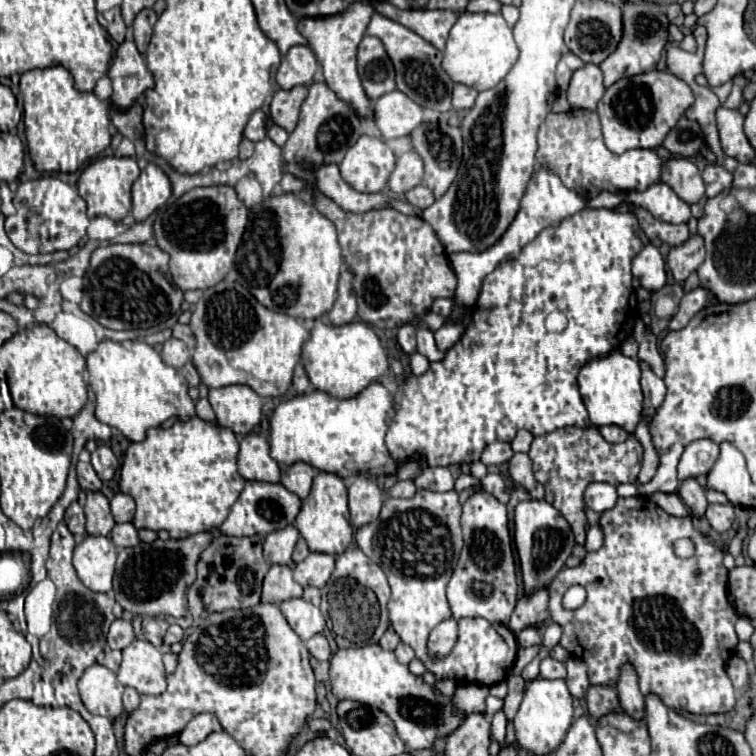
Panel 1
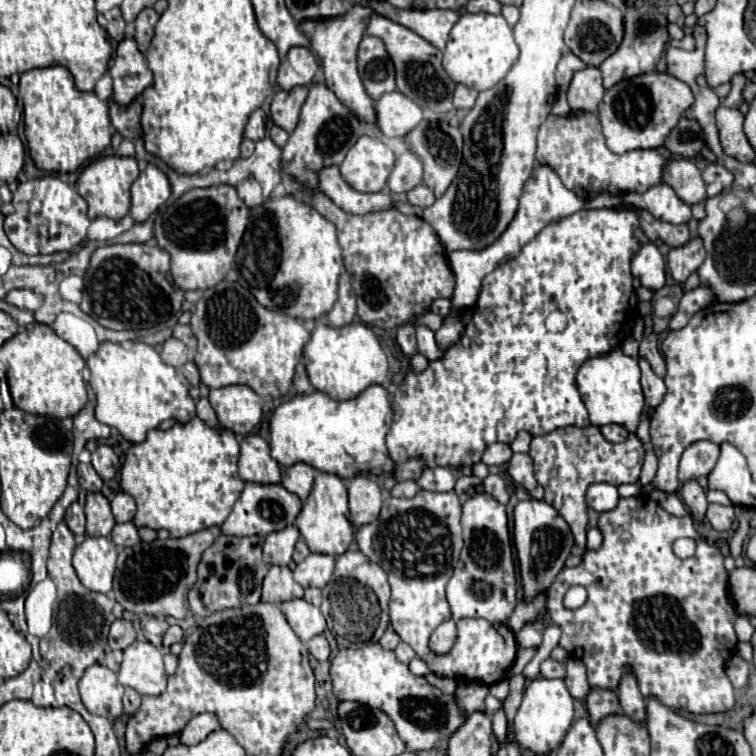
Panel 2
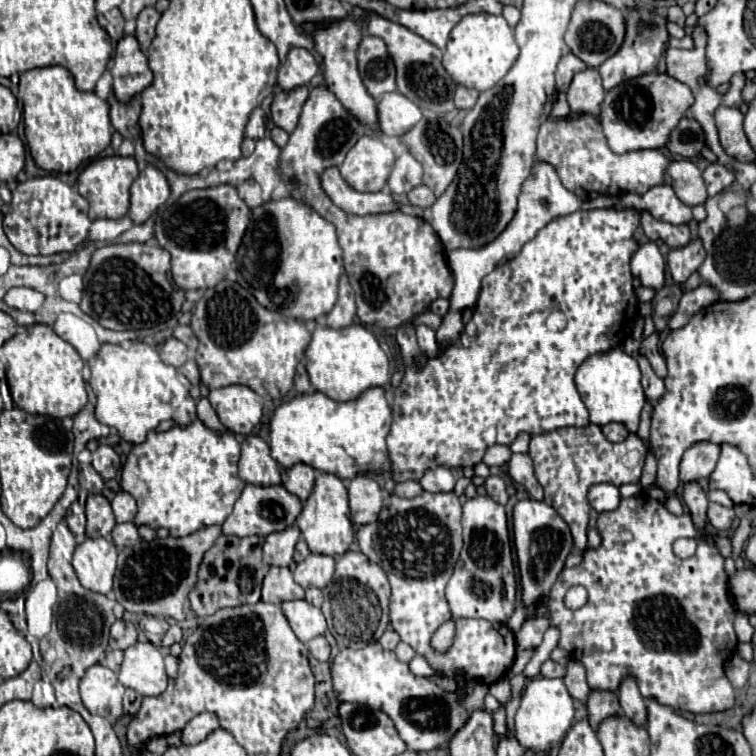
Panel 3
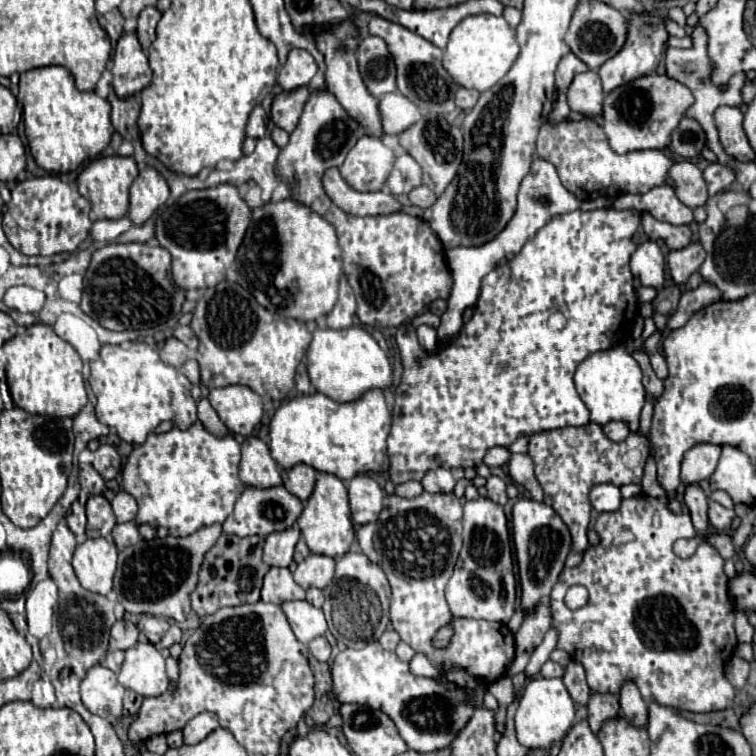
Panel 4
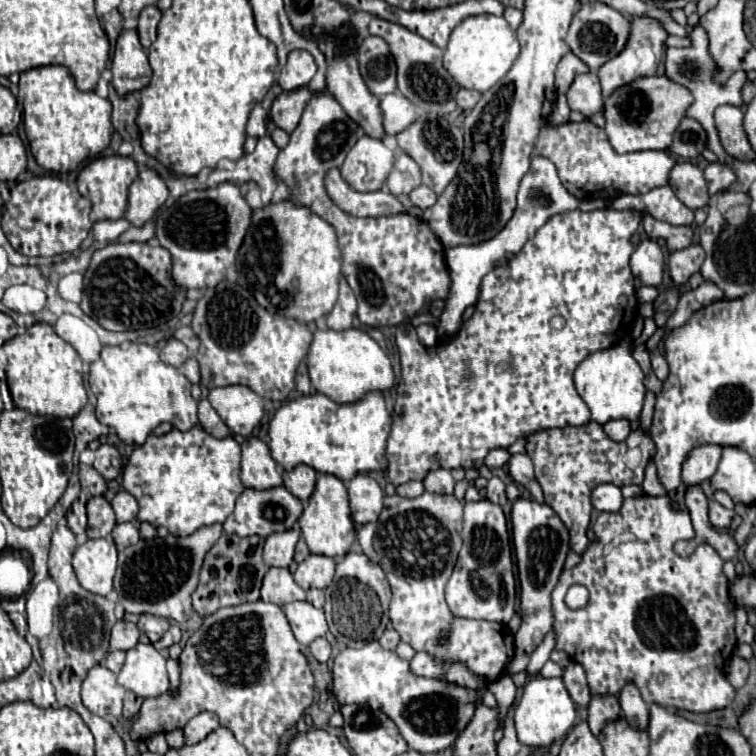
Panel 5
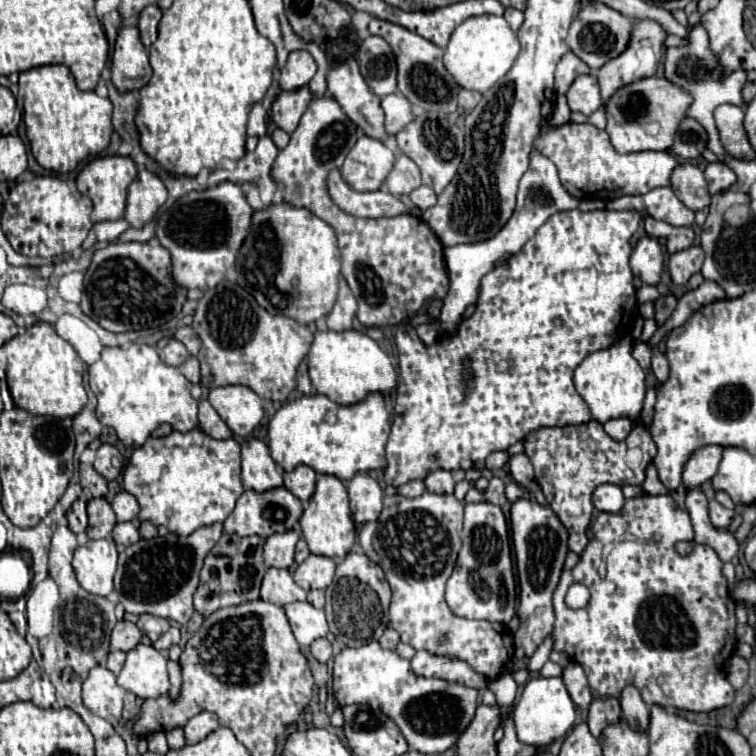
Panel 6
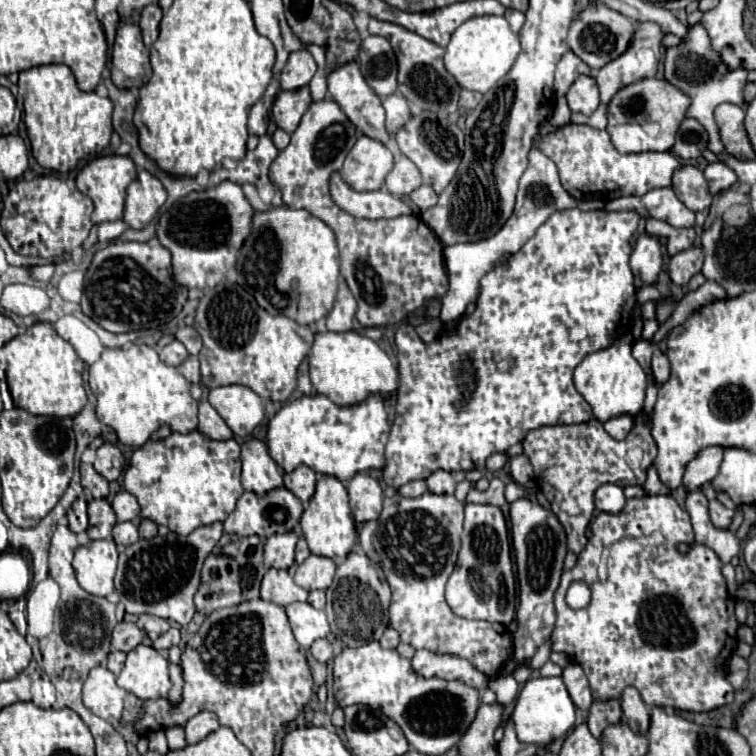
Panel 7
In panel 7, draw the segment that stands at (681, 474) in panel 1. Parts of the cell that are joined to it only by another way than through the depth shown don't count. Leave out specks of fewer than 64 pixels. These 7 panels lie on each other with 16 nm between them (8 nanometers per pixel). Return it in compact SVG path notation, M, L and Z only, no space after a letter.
M716 446L700 452L700 456L696 456L696 460L692 460L692 464L688 464L686 468L684 490L694 492L694 490L700 490L704 484L712 482L720 472L722 456L724 456L724 450Z

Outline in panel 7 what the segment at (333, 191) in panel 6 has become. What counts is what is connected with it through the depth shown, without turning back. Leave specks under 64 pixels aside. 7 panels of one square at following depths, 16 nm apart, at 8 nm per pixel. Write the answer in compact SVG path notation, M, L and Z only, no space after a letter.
M338 172L332 174L330 192L332 192L334 202L342 210L346 210L348 214L352 214L356 218L378 220L378 218L398 218L398 216L414 216L416 214L404 200L392 196L386 190L356 192L338 176Z

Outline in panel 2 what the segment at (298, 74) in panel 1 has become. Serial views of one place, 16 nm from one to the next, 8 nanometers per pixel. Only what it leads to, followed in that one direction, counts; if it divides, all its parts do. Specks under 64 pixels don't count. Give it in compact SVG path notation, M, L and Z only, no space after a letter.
M290 48L286 60L278 68L278 86L292 90L296 86L308 86L318 72L318 62L308 48Z

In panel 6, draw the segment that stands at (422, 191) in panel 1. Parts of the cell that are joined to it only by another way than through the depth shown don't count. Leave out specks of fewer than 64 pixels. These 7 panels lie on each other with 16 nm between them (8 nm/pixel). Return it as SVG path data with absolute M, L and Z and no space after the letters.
M420 186L420 188L416 188L416 190L410 194L410 200L414 202L414 206L418 206L418 208L424 212L424 210L428 210L432 204L436 204L438 196L436 196L436 192L432 192L432 188Z

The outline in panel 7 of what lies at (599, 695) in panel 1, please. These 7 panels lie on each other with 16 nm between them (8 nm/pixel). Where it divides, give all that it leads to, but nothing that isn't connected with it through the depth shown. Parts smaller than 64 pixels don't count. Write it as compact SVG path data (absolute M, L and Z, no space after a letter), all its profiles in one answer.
M608 700L608 702L594 702L592 704L586 724L588 724L592 736L600 740L602 732L608 726L614 726L614 724L620 724L620 722L622 722L620 702L618 700Z

